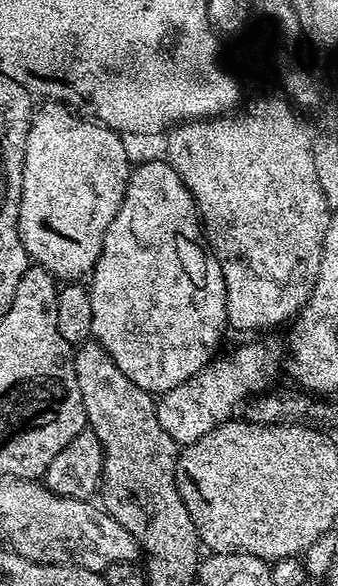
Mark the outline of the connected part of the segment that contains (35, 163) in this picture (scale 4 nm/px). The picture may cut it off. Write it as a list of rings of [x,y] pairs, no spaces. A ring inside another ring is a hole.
[[[47,100],[33,110],[24,155],[18,234],[31,262],[49,271],[59,282],[74,283],[85,278],[98,261],[104,235],[112,219],[116,219],[116,211],[120,211],[132,172],[132,160],[122,141],[125,140],[107,125],[87,119],[57,101]]]

